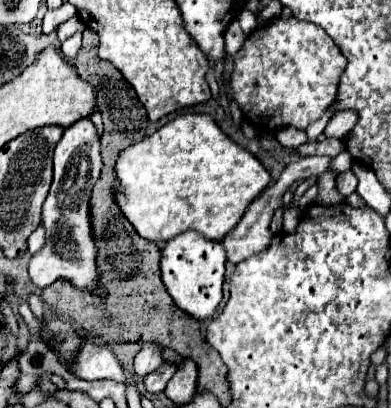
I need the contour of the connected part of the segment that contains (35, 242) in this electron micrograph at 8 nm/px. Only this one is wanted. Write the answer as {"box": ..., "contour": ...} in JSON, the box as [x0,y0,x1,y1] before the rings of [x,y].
{"box":[28,226,44,254],"contour":[[[38,226],[38,228],[30,234],[30,238],[28,238],[28,252],[30,252],[30,254],[36,254],[42,246],[44,246],[44,228]]]}

